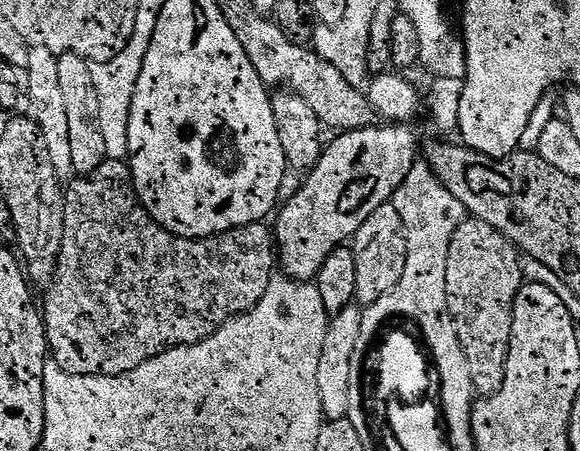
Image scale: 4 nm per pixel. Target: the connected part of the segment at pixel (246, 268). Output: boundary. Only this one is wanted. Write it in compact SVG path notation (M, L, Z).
M106 158L103 165L99 165L99 169L95 169L89 175L82 175L74 178L72 182L65 187L65 224L63 225L63 245L61 246L61 252L57 258L57 272L53 275L52 283L48 284L47 290L49 291L45 295L45 307L43 303L43 318L45 321L45 336L49 342L49 349L51 352L52 362L58 363L59 366L67 373L75 373L76 375L116 375L123 371L134 371L138 363L146 363L149 359L153 359L157 355L160 355L162 351L170 347L179 347L186 343L198 343L203 341L207 337L211 337L219 330L223 324L232 319L235 315L241 315L245 311L250 311L258 301L263 297L263 293L267 293L267 285L273 278L275 278L275 271L273 271L273 263L275 267L275 235L271 230L270 224L262 221L259 223L252 223L251 225L243 225L242 227L236 227L230 231L224 231L221 235L212 235L206 239L184 239L178 235L172 235L171 232L161 227L157 222L149 216L149 211L141 203L141 199L137 196L137 190L133 188L133 172L129 170L128 162L119 159Z

